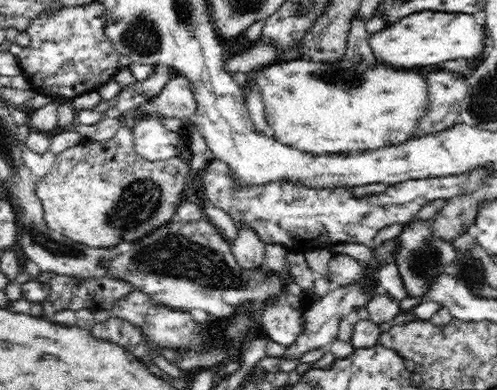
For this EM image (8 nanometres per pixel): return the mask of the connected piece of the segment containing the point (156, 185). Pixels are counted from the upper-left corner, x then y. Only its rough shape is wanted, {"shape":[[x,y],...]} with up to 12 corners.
{"shape":[[130,127],[55,154],[48,228],[134,242],[182,204],[186,155],[152,168]]}

